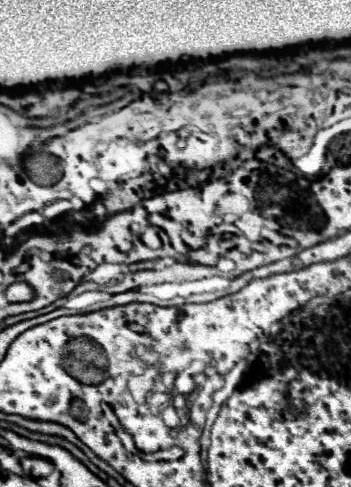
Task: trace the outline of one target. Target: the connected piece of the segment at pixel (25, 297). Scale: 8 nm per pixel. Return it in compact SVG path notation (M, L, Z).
M12 283L4 291L4 295L6 295L8 303L24 303L24 301L32 301L36 297L32 285L28 285L28 283Z

